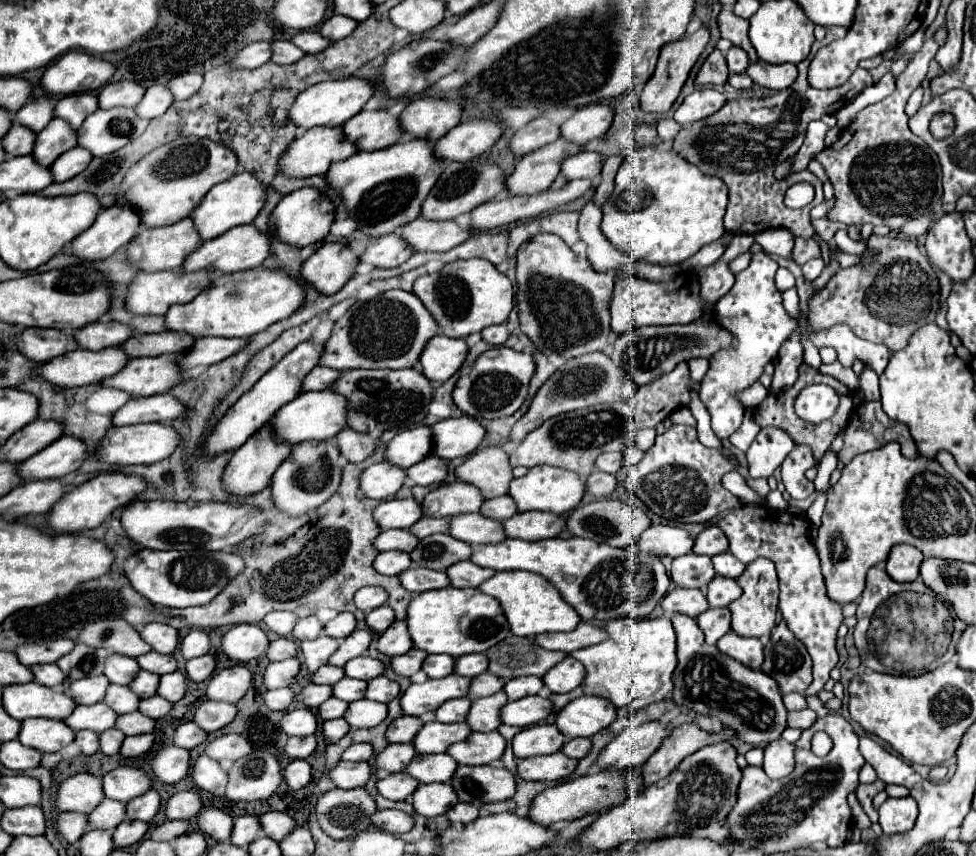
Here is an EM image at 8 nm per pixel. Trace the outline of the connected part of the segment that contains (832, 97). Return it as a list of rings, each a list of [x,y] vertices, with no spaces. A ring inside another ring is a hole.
[[[811,58],[797,64],[797,80],[787,90],[781,90],[771,98],[773,106],[763,106],[763,102],[755,102],[755,98],[727,100],[725,106],[717,110],[717,114],[703,118],[701,122],[683,126],[673,140],[671,150],[695,164],[703,174],[723,180],[729,188],[729,204],[723,220],[725,232],[729,234],[757,234],[767,228],[789,228],[796,236],[805,239],[813,238],[815,234],[809,222],[809,210],[823,202],[823,182],[807,169],[792,174],[786,182],[781,182],[773,176],[775,166],[801,148],[805,140],[805,128],[811,120],[819,120],[823,114],[827,114],[827,106],[831,114],[831,110],[845,104],[849,96],[855,98],[859,92],[873,84],[873,78],[867,70],[855,70],[843,86],[817,90],[807,82],[809,62]],[[801,181],[808,182],[815,188],[815,198],[805,208],[791,210],[783,204],[783,196],[789,186]]]

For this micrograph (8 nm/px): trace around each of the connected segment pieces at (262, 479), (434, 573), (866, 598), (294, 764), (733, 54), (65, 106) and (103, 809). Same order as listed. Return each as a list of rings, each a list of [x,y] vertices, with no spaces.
[[[263,426],[237,452],[233,452],[233,456],[227,462],[223,476],[221,476],[223,488],[233,496],[249,496],[249,494],[261,492],[263,488],[269,486],[271,476],[275,474],[279,464],[289,456],[289,452],[291,452],[291,446],[277,446],[273,442],[273,438],[269,438],[269,428]]]
[[[409,568],[401,576],[401,586],[413,594],[417,592],[427,592],[433,588],[447,588],[449,578],[445,572],[439,570],[421,570],[421,568]]]
[[[873,566],[867,574],[867,586],[865,592],[861,594],[861,600],[857,604],[857,626],[855,626],[855,646],[863,658],[865,666],[871,666],[873,670],[879,668],[879,662],[871,656],[865,654],[865,630],[869,628],[869,618],[873,616],[873,610],[885,600],[889,598],[889,594],[895,594],[897,590],[905,590],[905,586],[901,586],[901,582],[895,582],[893,578],[889,578],[889,574],[883,568]]]
[[[291,760],[283,770],[283,778],[289,788],[299,790],[311,782],[311,766],[307,764],[307,760]]]
[[[731,46],[731,50],[725,54],[727,58],[727,66],[729,66],[729,72],[731,74],[737,74],[737,72],[745,72],[745,68],[749,66],[749,58],[747,58],[747,52],[737,48],[737,46]]]
[[[81,92],[81,94],[63,96],[61,100],[57,100],[53,114],[57,118],[63,118],[73,130],[77,130],[81,122],[95,110],[97,110],[97,98],[89,92]]]
[[[101,800],[101,804],[89,814],[89,828],[115,830],[125,820],[125,804],[117,800]]]

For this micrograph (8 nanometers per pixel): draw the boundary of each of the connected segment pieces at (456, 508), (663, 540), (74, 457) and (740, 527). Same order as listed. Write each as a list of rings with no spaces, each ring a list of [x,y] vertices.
[[[451,482],[451,484],[441,484],[439,488],[431,490],[421,506],[423,506],[423,514],[425,516],[457,516],[457,514],[465,514],[465,512],[479,512],[481,508],[481,492],[467,482]]]
[[[665,524],[649,526],[637,538],[635,544],[643,552],[649,552],[655,556],[671,556],[671,558],[689,554],[693,548],[693,540],[685,530],[675,526],[665,526]]]
[[[57,438],[39,454],[17,466],[17,472],[23,480],[55,480],[69,472],[75,472],[81,466],[81,458],[87,456],[85,446],[77,438]]]
[[[745,504],[719,518],[717,526],[725,532],[729,540],[729,552],[743,564],[749,564],[757,558],[769,558],[777,566],[781,584],[779,612],[787,622],[787,628],[807,646],[807,652],[813,658],[813,682],[805,694],[807,696],[817,694],[829,680],[829,672],[835,668],[839,660],[835,650],[835,638],[843,622],[843,614],[841,606],[827,600],[819,556],[809,538],[807,516],[777,512],[765,504]]]

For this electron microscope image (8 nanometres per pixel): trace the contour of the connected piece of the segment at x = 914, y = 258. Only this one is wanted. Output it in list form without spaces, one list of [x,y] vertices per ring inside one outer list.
[[[871,236],[865,254],[873,254],[873,262],[867,266],[851,266],[845,270],[839,270],[825,290],[813,294],[809,302],[809,324],[813,330],[827,330],[835,326],[837,322],[845,322],[851,326],[851,330],[869,342],[885,344],[891,352],[903,350],[915,330],[919,330],[925,324],[935,322],[937,310],[939,310],[939,280],[935,268],[929,264],[929,258],[917,248],[913,240],[903,238],[889,238],[889,236]]]

